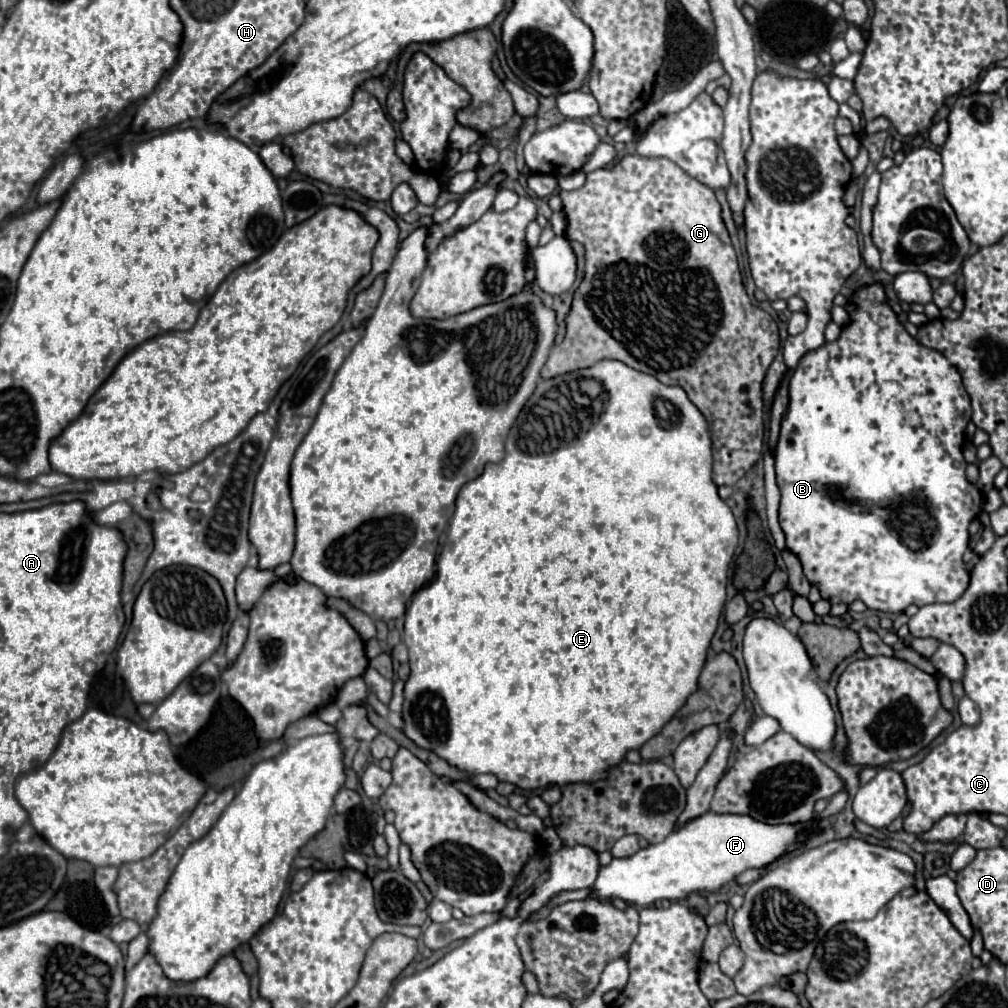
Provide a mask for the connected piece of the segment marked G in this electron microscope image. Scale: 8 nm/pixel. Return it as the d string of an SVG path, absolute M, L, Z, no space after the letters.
M624 155L612 169L602 167L586 175L586 183L580 189L574 191L560 191L560 199L564 203L564 215L566 215L566 237L574 239L584 245L586 249L586 263L584 263L584 279L580 287L574 291L572 307L566 315L566 335L560 345L554 345L546 365L542 367L540 377L552 379L576 369L592 367L594 363L602 359L616 359L626 363L628 367L648 373L656 377L664 385L680 385L688 399L700 409L704 419L710 425L712 433L712 451L714 451L714 469L712 477L716 485L734 485L758 459L762 453L762 439L764 439L764 425L762 425L762 381L764 375L774 361L780 337L778 337L778 325L776 321L762 311L760 307L754 307L744 291L742 277L738 271L736 251L728 239L728 231L724 227L724 221L720 217L720 203L716 201L716 195L706 185L698 183L696 179L690 179L676 163L664 157L640 157L640 155Z

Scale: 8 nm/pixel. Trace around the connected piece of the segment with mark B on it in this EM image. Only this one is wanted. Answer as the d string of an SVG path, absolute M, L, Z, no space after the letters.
M872 283L856 289L848 297L846 305L850 321L842 327L842 333L836 341L824 343L818 349L808 351L796 365L794 375L788 385L788 411L782 417L782 429L776 445L776 481L780 487L780 527L786 535L786 547L800 559L802 569L810 585L820 589L822 599L836 603L862 601L872 611L884 611L900 615L908 605L928 605L928 603L952 603L968 587L968 569L962 561L964 551L968 549L968 525L982 511L982 497L976 487L966 479L966 461L962 455L964 431L972 417L970 397L964 389L960 371L936 349L920 345L912 339L896 313L888 305L884 285Z

